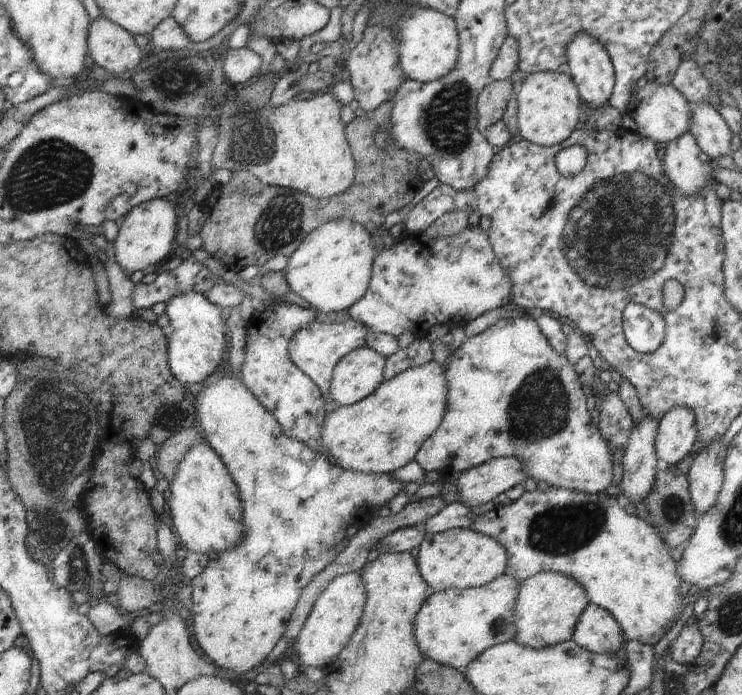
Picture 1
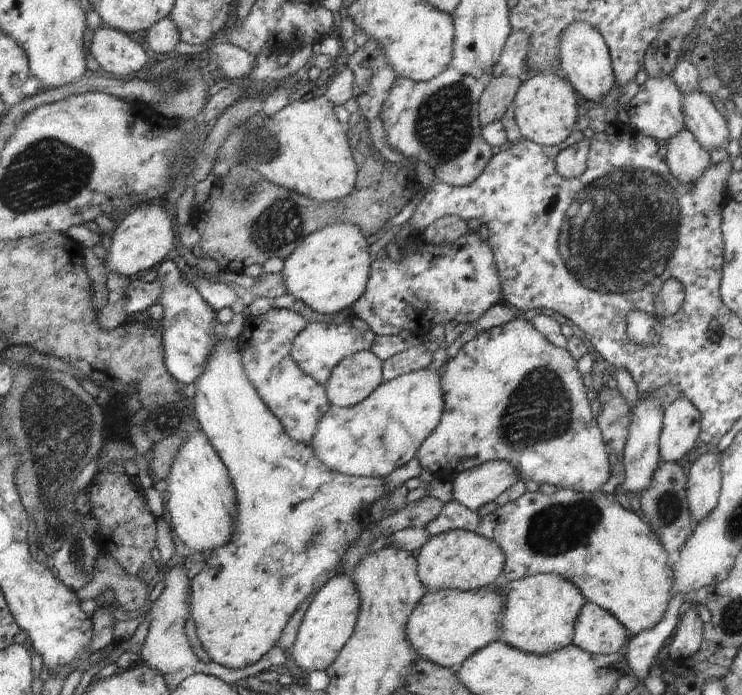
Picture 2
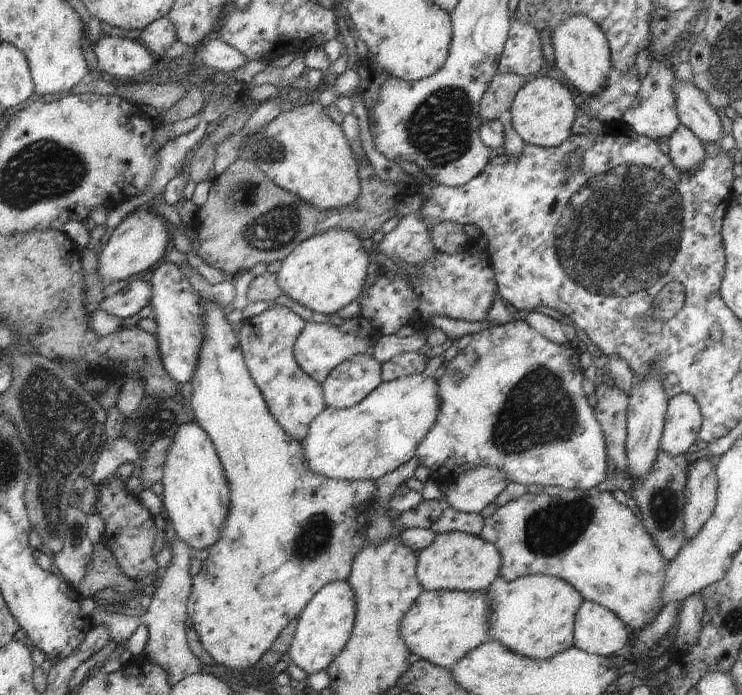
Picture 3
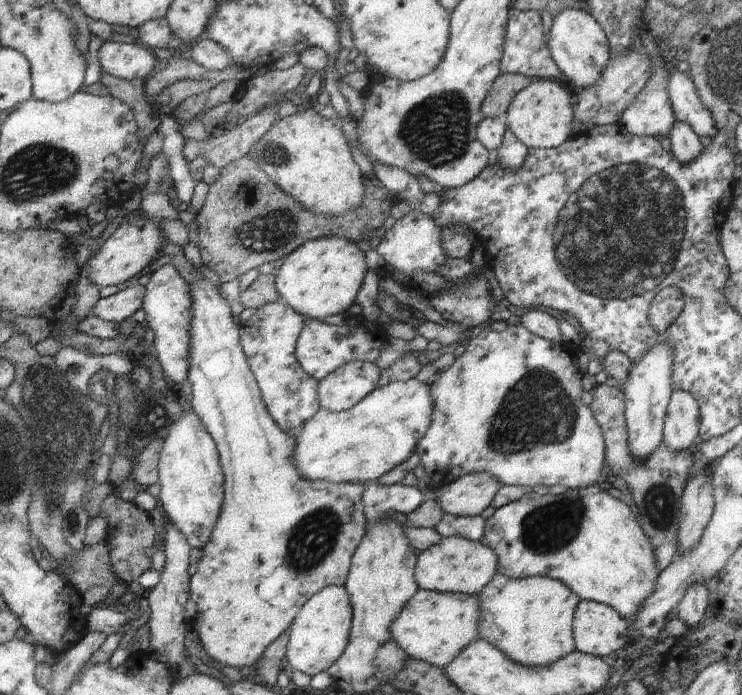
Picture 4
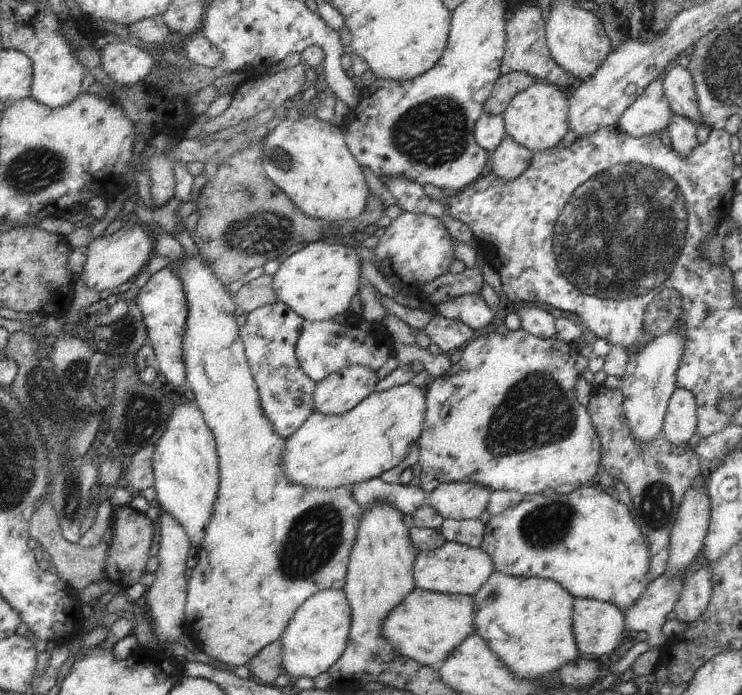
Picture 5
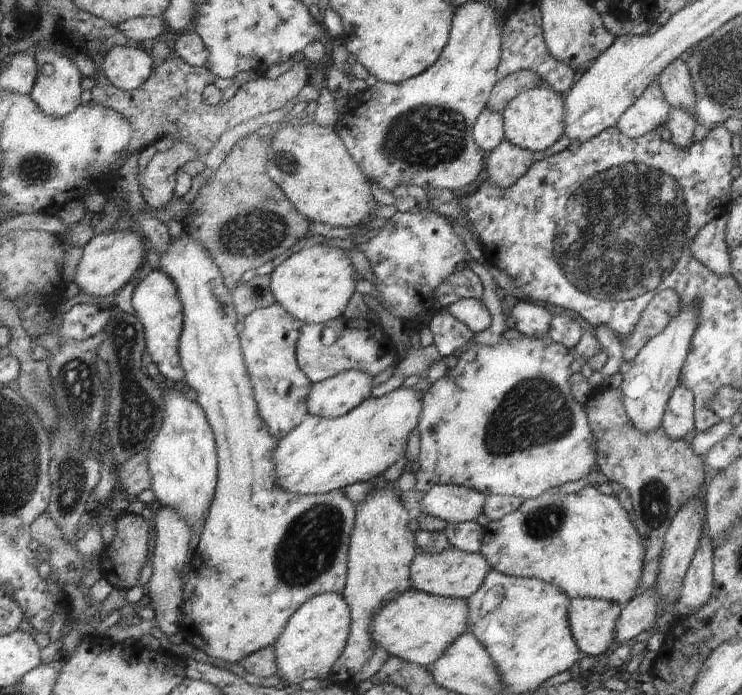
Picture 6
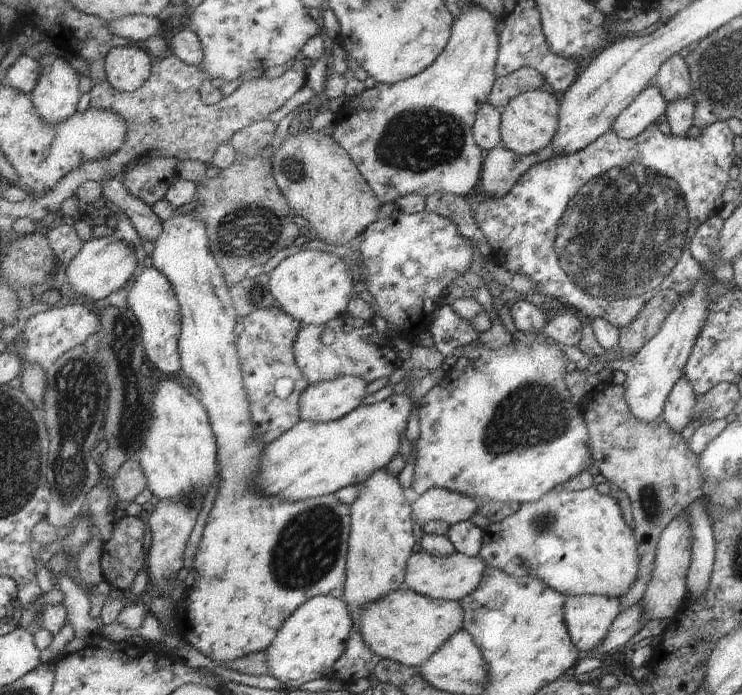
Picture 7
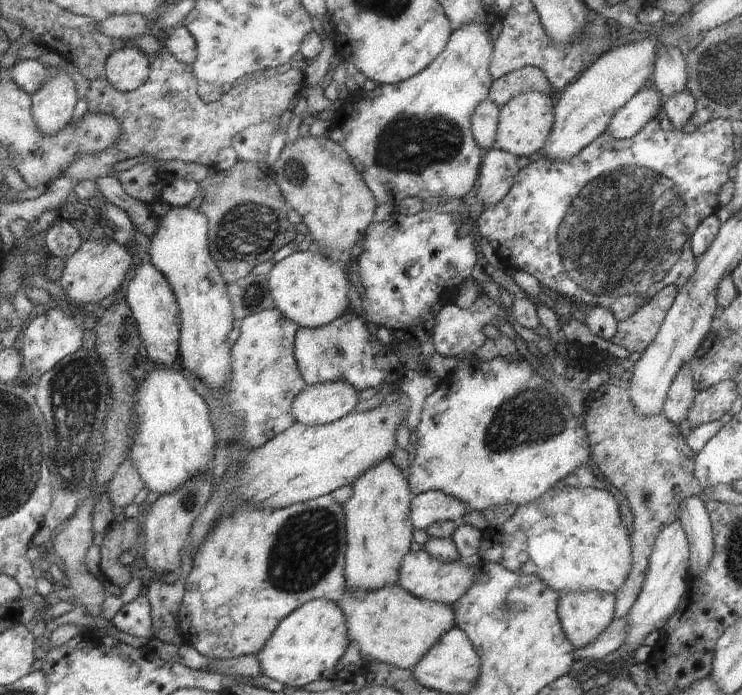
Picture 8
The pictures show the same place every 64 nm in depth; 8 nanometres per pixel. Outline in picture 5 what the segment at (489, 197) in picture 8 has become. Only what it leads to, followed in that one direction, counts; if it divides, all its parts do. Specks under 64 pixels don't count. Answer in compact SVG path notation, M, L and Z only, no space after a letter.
M508 133L492 153L490 170L504 182L519 177L531 165L530 161L534 154L530 149L518 144Z

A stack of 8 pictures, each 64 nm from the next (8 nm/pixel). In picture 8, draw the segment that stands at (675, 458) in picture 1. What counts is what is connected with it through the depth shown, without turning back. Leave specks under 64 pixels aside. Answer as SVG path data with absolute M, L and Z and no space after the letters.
M684 365L670 385L664 401L662 412L664 412L666 418L676 426L682 420L687 420L687 410L692 406L696 393L690 368L688 365Z

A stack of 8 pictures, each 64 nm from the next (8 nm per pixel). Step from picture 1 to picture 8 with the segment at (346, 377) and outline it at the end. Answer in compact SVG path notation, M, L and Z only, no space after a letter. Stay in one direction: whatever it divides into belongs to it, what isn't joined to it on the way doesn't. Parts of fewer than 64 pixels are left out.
M352 381L308 385L294 405L297 423L311 427L338 422L357 410L363 390Z

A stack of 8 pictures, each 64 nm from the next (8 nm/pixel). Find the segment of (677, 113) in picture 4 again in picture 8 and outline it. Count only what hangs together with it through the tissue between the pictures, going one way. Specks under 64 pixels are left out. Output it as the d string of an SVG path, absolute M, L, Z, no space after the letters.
M666 46L657 54L649 85L664 98L687 90L687 64L678 47Z

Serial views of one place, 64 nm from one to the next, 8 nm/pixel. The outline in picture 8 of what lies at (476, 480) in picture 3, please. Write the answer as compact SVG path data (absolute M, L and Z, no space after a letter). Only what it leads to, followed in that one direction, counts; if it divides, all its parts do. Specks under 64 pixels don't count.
M433 490L416 496L411 519L416 529L427 530L437 522L462 522L469 506L444 491Z

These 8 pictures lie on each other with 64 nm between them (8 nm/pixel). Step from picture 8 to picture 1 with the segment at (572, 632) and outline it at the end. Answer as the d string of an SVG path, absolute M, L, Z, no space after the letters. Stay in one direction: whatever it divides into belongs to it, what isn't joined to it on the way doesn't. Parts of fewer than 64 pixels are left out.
M589 603L576 622L573 642L594 654L605 654L619 651L626 638L612 614Z

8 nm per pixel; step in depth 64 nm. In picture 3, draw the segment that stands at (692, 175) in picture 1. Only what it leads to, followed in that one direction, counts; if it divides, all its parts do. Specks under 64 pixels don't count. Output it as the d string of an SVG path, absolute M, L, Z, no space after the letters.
M680 124L668 138L670 150L668 155L680 172L692 172L700 166L707 156L703 143L692 133L692 130Z

